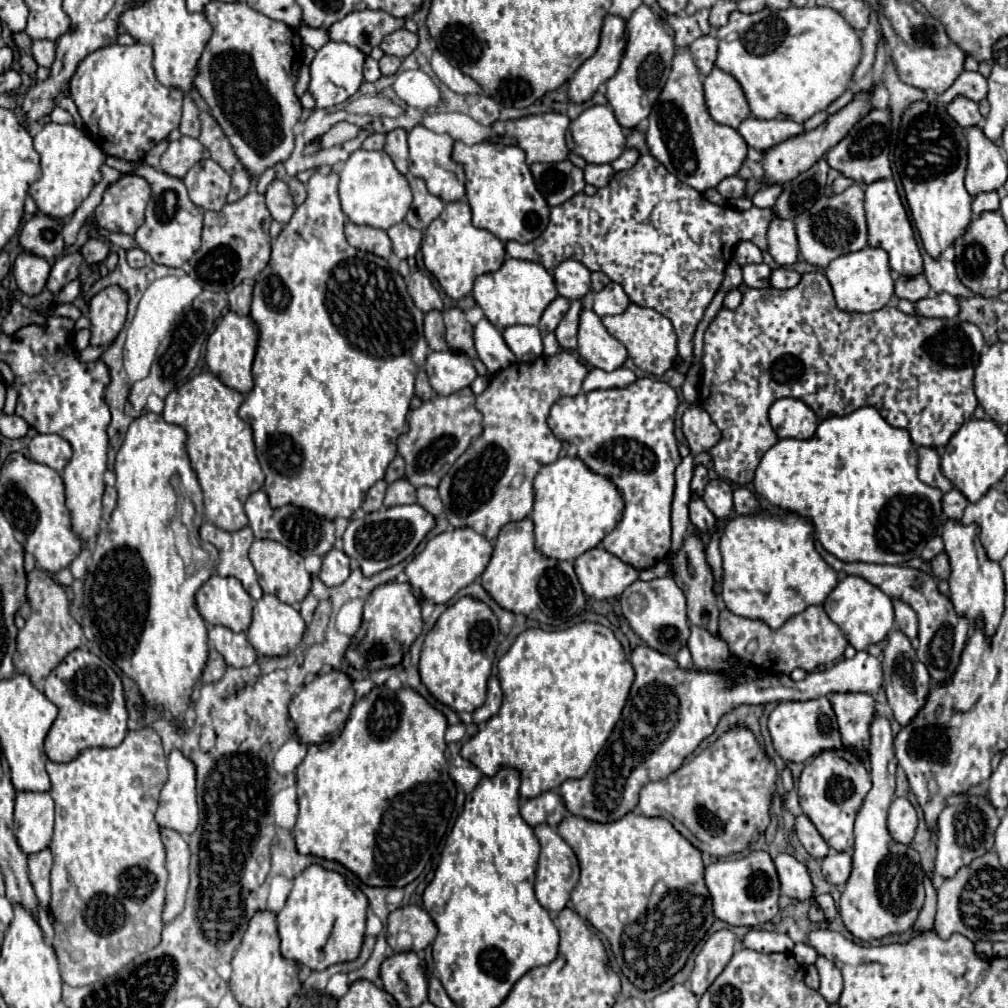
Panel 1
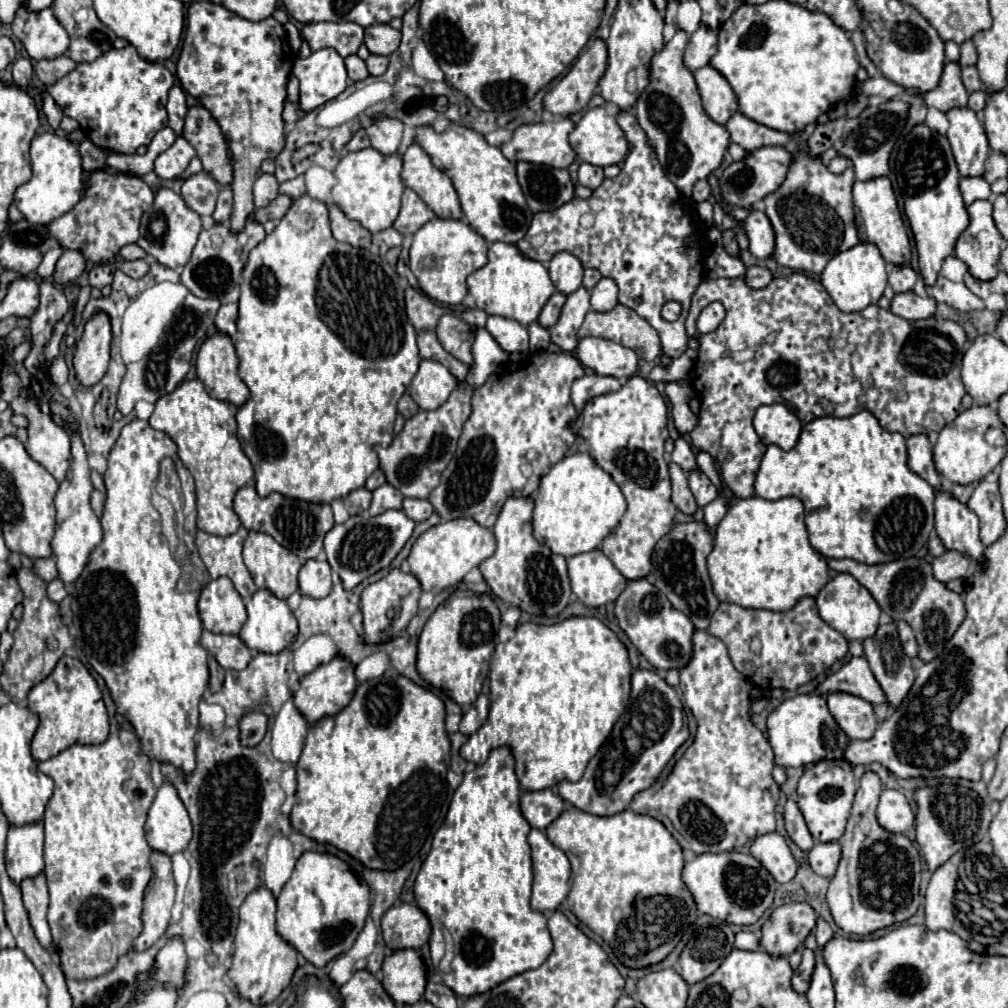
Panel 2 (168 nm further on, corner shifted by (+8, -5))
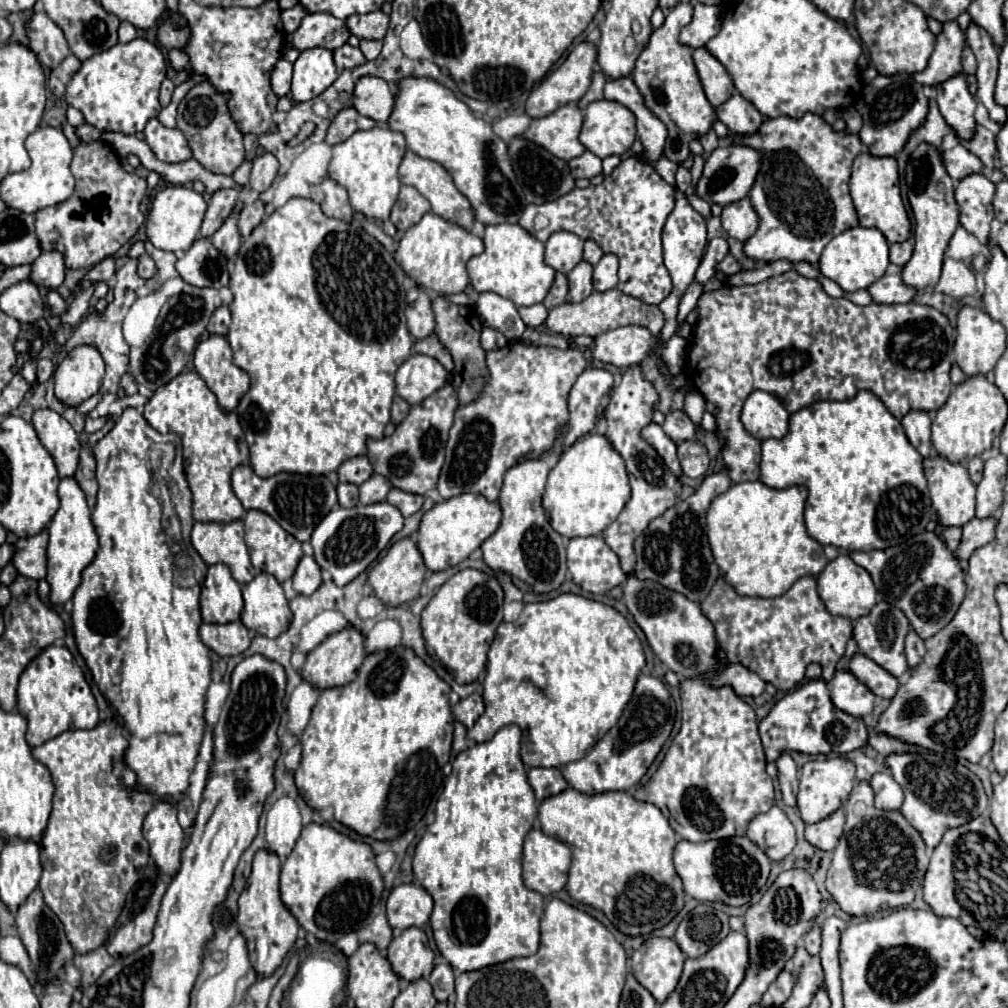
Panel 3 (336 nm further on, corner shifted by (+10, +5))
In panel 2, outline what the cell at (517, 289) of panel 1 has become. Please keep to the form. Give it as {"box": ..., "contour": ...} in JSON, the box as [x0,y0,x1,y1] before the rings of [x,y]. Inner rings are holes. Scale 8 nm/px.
{"box":[468,242,556,326],"contour":[[[504,242],[490,244],[488,264],[468,276],[468,292],[474,296],[478,308],[482,308],[486,314],[512,318],[522,326],[528,326],[538,318],[542,306],[548,302],[554,290],[556,288],[542,262],[526,258],[516,248],[516,244],[504,244]]]}

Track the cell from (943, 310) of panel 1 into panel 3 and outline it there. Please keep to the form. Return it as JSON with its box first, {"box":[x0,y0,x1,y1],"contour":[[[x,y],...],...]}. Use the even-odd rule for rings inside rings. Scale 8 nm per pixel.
{"box":[868,264,916,304],"contour":[[[889,264],[884,276],[868,288],[874,302],[878,302],[878,304],[906,304],[906,302],[914,300],[916,288],[902,282],[901,271],[900,267]]]}

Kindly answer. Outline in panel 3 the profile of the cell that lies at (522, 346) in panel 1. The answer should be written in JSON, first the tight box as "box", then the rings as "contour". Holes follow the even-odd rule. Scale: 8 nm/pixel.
{"box":[476,292,526,340],"contour":[[[482,292],[476,302],[476,312],[480,316],[482,326],[502,332],[508,340],[518,340],[526,330],[526,324],[522,322],[518,308],[500,294]]]}

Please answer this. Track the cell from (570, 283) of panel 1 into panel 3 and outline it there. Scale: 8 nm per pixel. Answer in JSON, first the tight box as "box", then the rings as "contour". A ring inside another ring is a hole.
{"box":[544,232,584,274],"contour":[[[570,232],[552,234],[546,242],[544,262],[556,272],[568,274],[582,260],[582,248],[584,242],[576,234]]]}

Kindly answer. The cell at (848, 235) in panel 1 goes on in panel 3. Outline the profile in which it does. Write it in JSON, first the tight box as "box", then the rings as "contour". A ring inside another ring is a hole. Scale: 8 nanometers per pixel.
{"box":[742,114,864,264],"contour":[[[804,114],[802,118],[780,116],[774,120],[766,120],[758,134],[746,136],[742,144],[764,152],[762,168],[758,178],[750,190],[750,202],[760,216],[758,232],[746,240],[744,252],[746,256],[758,262],[774,262],[774,260],[790,260],[790,262],[810,262],[816,264],[824,246],[838,234],[848,228],[858,226],[858,216],[848,192],[850,166],[852,160],[864,150],[858,136],[850,136],[846,132],[834,132],[818,114]]]}

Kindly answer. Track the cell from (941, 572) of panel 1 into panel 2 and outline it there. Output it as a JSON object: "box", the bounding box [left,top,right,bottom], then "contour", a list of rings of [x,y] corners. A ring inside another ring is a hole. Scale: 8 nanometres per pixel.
{"box":[932,550,974,582],"contour":[[[952,550],[934,558],[934,562],[932,562],[934,576],[940,582],[950,582],[950,580],[962,578],[962,576],[968,578],[972,572],[972,566],[974,566],[974,560],[970,556],[964,556],[962,552],[952,552]]]}

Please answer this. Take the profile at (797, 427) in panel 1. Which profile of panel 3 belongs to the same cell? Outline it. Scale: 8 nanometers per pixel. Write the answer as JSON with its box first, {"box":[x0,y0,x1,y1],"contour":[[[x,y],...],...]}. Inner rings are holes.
{"box":[740,390,790,440],"contour":[[[754,390],[744,402],[740,420],[752,436],[760,440],[780,440],[788,432],[790,412],[782,406],[776,396],[762,390]]]}

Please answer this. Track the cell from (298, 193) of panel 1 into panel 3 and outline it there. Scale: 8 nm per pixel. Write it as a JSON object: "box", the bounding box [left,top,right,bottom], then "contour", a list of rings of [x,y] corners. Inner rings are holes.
{"box":[238,198,264,236],"contour":[[[258,198],[256,202],[244,206],[242,214],[238,216],[238,228],[240,228],[240,234],[242,236],[248,236],[260,222],[262,222],[262,216],[264,216],[264,202]]]}

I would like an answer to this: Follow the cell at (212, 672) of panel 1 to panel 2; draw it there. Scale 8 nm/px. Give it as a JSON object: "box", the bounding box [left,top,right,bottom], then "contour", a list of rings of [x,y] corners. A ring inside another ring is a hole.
{"box":[208,656,224,692],"contour":[[[210,656],[208,660],[208,666],[210,666],[210,692],[218,692],[222,688],[222,682],[224,682],[224,668],[220,668],[220,664],[216,664],[216,660]]]}

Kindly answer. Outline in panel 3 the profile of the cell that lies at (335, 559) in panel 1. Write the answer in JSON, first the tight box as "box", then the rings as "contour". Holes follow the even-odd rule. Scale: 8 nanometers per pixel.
{"box":[292,556,322,594],"contour":[[[302,556],[294,572],[292,584],[294,590],[300,594],[314,594],[314,590],[318,590],[318,586],[322,584],[322,570],[312,556]]]}

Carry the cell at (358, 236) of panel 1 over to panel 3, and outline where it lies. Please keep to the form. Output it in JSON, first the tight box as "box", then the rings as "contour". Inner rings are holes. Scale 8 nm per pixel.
{"box":[312,178,354,222],"contour":[[[326,178],[322,184],[314,186],[312,188],[312,200],[322,206],[322,212],[326,216],[338,218],[338,220],[344,220],[344,222],[352,222],[354,210],[348,202],[348,194],[334,180]]]}

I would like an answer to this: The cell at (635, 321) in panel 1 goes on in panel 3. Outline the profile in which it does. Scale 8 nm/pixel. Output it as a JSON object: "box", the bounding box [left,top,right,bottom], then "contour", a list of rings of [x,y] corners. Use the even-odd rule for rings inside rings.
{"box":[546,288,664,338],"contour":[[[612,288],[608,292],[592,292],[580,304],[564,302],[562,306],[556,306],[554,310],[550,310],[548,318],[546,318],[546,328],[552,334],[560,334],[564,338],[574,338],[578,334],[596,336],[600,332],[608,332],[608,330],[614,330],[614,328],[620,328],[620,326],[630,326],[630,324],[644,326],[644,328],[650,330],[652,336],[658,336],[662,326],[664,326],[664,316],[662,316],[658,306],[646,306],[642,300],[626,296],[618,288]]]}

